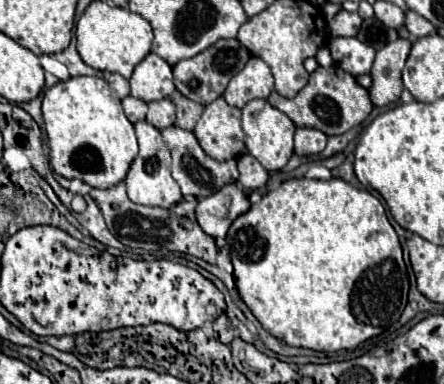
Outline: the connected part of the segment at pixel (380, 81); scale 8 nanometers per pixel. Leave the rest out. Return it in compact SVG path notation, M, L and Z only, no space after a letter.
M398 38L396 42L386 44L376 52L376 60L370 72L374 80L370 88L370 100L376 106L386 106L400 98L400 92L404 90L400 74L410 54L410 48L412 48L410 40Z

